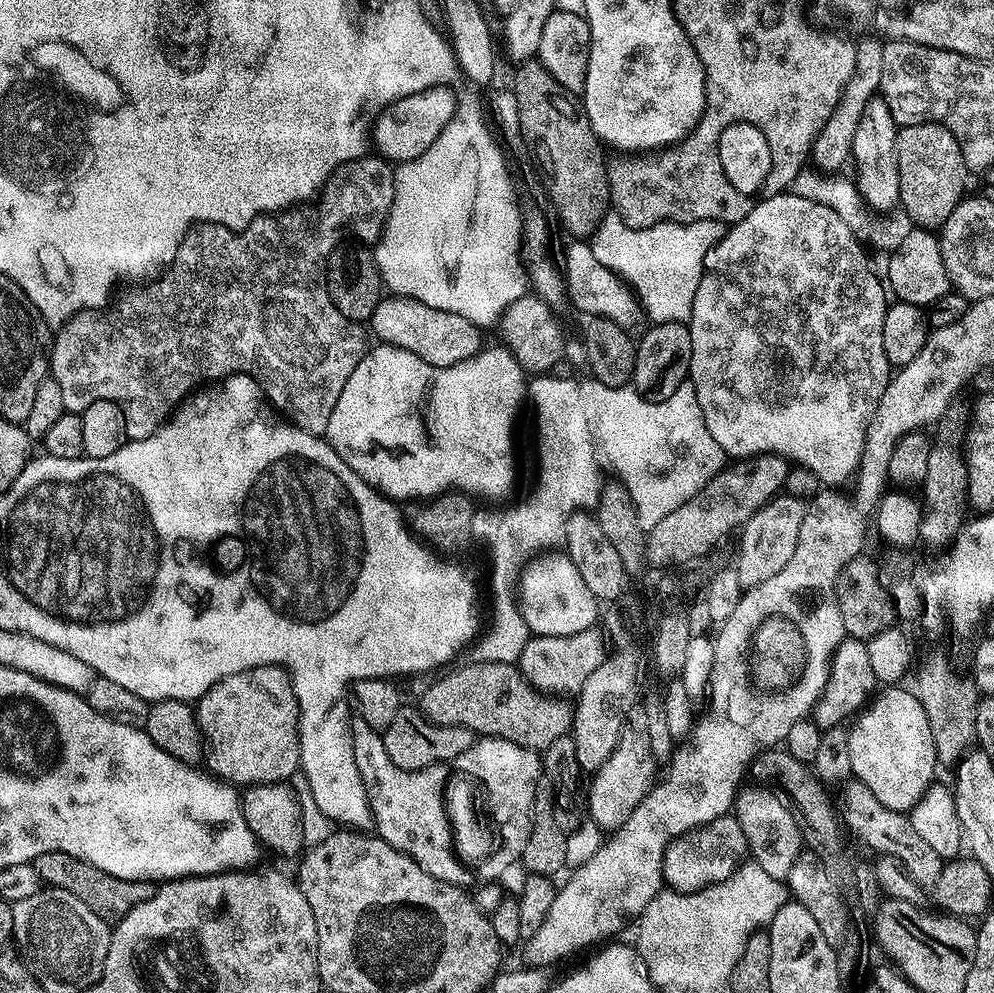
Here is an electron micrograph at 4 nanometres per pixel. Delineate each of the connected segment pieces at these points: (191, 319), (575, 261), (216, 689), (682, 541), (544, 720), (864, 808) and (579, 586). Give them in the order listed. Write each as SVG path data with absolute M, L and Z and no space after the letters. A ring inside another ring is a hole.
M365 154L359 160L352 160L344 165L332 176L316 212L312 206L297 206L279 214L256 216L254 222L250 222L250 226L246 226L242 232L232 232L221 224L195 225L195 228L184 238L184 252L180 252L180 260L174 260L176 268L172 268L172 276L164 276L164 284L160 284L160 288L144 286L134 291L136 304L140 304L140 308L132 308L132 320L156 320L156 328L192 328L192 360L220 360L220 372L224 377L237 374L254 377L263 388L269 404L276 409L277 413L283 414L304 432L323 437L330 426L330 414L334 414L334 405L342 394L342 386L346 386L350 374L354 374L354 366L362 362L364 353L370 347L370 340L366 332L366 337L364 337L364 332L360 329L363 327L359 323L347 320L338 310L338 306L334 306L330 298L330 290L324 292L328 284L320 284L320 272L328 275L328 258L337 251L339 244L336 243L344 235L348 236L358 224L368 224L368 216L364 216L364 212L384 212L384 208L392 211L388 196L394 198L396 188L388 188L388 184L396 184L393 165L379 155Z
M576 238L572 245L564 252L564 264L562 260L562 275L567 299L572 299L572 304L580 312L585 312L585 317L604 316L612 319L618 326L627 330L634 329L636 323L642 320L642 310L639 301L631 294L631 291L613 275L611 270L602 266L598 258L594 258L594 250L591 243Z
M279 666L251 668L222 678L194 704L199 735L206 745L207 771L233 786L267 786L288 782L300 768L300 711L292 680Z
M759 452L756 456L746 456L729 463L721 472L714 474L710 482L706 482L704 489L694 494L694 498L682 502L678 510L670 510L670 514L666 514L662 522L647 529L651 563L684 564L687 560L696 560L699 556L706 555L711 548L718 547L732 531L735 533L743 529L744 523L758 510L762 510L762 506L766 506L774 497L781 495L789 467L789 461L782 456L775 456L772 452Z
M481 658L473 664L455 668L448 670L453 672L440 674L445 676L437 675L437 680L420 696L419 711L431 724L462 726L480 738L497 736L522 748L537 750L546 749L550 742L569 735L573 705L537 694L515 663L504 664L502 661Z
M849 779L843 788L840 804L838 800L838 811L847 831L853 837L856 835L866 847L873 848L874 851L881 852L884 858L895 861L915 883L917 880L924 890L931 889L932 884L938 882L942 861L937 852L930 850L930 842L925 842L918 835L918 830L914 830L911 819L903 812L895 812L882 806L882 802L874 798L870 786L866 786L858 779Z
M542 554L533 559L520 578L518 603L526 626L537 636L578 634L597 623L598 602L567 554Z

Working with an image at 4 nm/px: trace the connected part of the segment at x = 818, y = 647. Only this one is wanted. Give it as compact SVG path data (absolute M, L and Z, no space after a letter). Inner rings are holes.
M821 490L807 501L802 534L798 534L798 546L794 546L790 562L786 562L774 578L766 578L766 582L747 589L734 614L719 625L717 632L720 633L714 636L714 666L706 689L708 709L695 717L691 732L675 749L646 798L634 806L634 814L609 835L612 836L609 840L607 837L601 843L587 862L571 869L572 877L564 885L559 885L554 906L550 906L550 914L546 914L546 922L542 922L537 933L527 937L523 945L533 965L553 966L575 948L612 936L622 931L628 920L635 921L640 917L665 887L664 859L673 840L714 822L714 818L729 815L752 759L763 757L765 752L783 745L794 722L805 719L819 703L828 685L832 656L846 639L836 597L838 574L846 562L865 551L864 524L848 509L840 494L836 490Z

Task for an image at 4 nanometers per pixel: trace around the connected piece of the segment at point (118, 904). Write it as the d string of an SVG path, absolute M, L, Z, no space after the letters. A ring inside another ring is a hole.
M44 852L31 860L31 863L47 887L66 890L66 894L74 894L74 898L86 902L86 906L90 906L90 910L94 910L98 918L109 922L134 910L134 906L146 902L146 898L154 898L157 889L153 881L114 878L114 874L106 874L98 870L98 866L90 866L90 862L79 860L65 852Z

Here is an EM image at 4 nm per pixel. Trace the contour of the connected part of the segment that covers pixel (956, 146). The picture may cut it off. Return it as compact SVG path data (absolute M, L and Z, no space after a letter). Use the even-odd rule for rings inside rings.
M915 124L897 131L896 153L900 179L899 207L904 208L915 227L939 229L959 206L965 195L964 183L970 179L960 143L941 124Z

